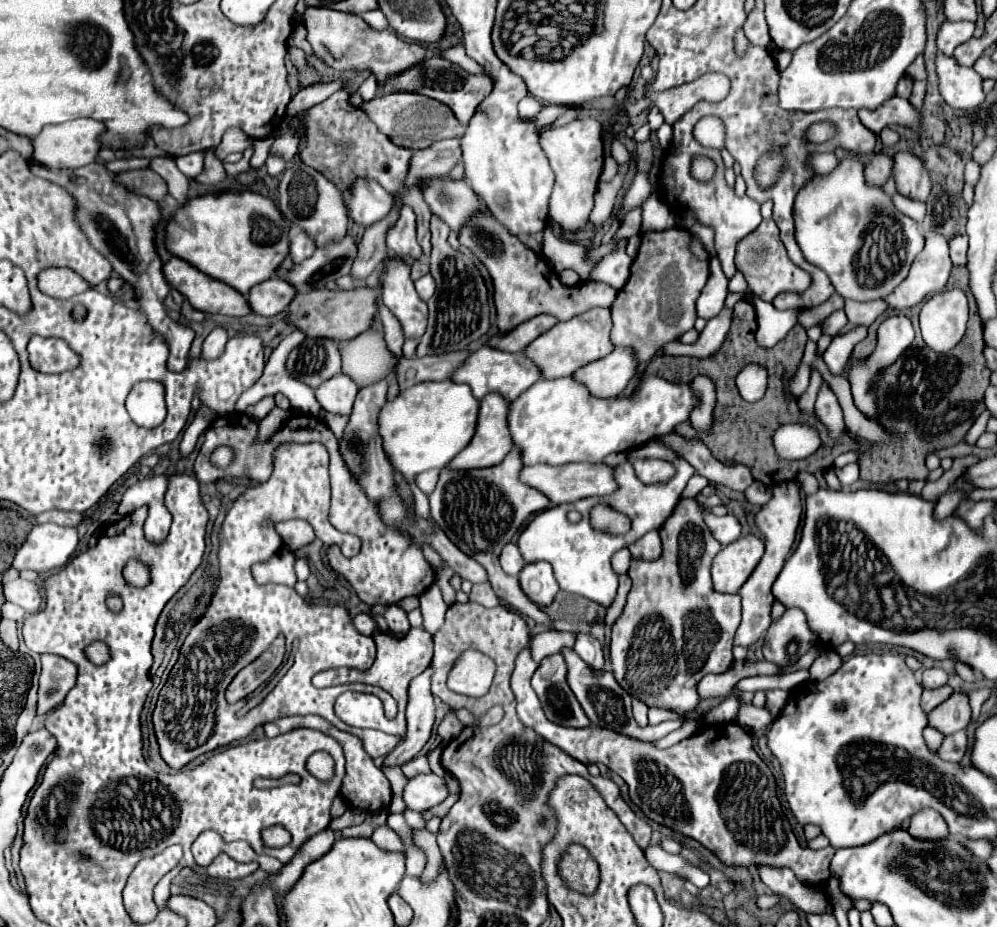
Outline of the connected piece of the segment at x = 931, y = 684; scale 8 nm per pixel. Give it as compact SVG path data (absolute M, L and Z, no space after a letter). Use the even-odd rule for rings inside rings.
M928 668L922 674L922 684L924 688L936 688L936 686L944 686L948 680L948 674L942 668Z

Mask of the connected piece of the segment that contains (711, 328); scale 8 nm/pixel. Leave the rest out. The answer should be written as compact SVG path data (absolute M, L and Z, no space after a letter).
M724 306L718 316L708 320L708 324L702 330L700 340L696 344L686 346L680 342L670 342L662 348L662 352L668 356L708 356L708 354L714 354L726 338L726 332L730 328L730 318L732 318L732 308Z

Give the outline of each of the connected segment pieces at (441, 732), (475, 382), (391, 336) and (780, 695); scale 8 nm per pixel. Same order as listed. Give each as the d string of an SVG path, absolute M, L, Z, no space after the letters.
M448 712L448 714L444 716L444 720L440 722L440 726L438 726L438 736L442 738L442 744L446 744L446 742L450 742L452 738L456 738L462 728L464 728L464 726L460 724L460 720L458 720L452 712Z
M482 346L466 358L466 364L462 364L462 368L458 368L458 372L454 372L454 376L450 376L450 380L468 384L472 388L472 394L474 394L476 400L480 400L482 396L486 396L490 392L498 392L508 402L512 402L526 388L530 388L534 382L540 380L540 372L526 356L522 356L522 352L508 354L508 352L502 352L502 350L496 350L496 348Z
M380 300L376 304L378 304L378 318L383 324L384 338L388 348L396 356L403 356L402 344L404 344L404 340L402 340L402 326L400 326L400 322L394 318L394 314L388 312L388 308Z
M770 690L770 692L766 692L764 708L768 708L768 712L776 718L778 712L782 712L782 708L786 706L786 700L788 700L788 696L784 694L784 690Z

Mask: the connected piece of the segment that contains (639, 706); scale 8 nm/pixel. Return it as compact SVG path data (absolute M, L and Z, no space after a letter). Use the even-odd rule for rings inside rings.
M634 698L634 700L632 700L632 708L634 708L634 718L636 718L636 722L638 722L640 726L646 726L646 724L648 724L648 720L646 720L648 706L646 706L646 704L642 704L642 700Z

